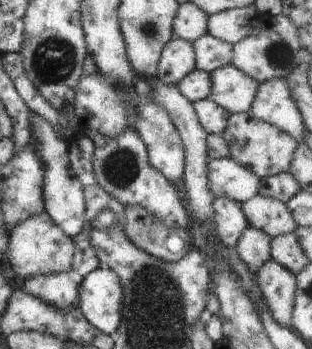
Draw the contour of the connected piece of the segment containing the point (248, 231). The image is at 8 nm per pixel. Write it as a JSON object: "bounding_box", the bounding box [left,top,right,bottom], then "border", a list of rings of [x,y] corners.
{"bounding_box":[234,225,271,276],"border":[[[249,225],[242,232],[234,250],[255,276],[263,264],[271,259],[271,237]]]}

